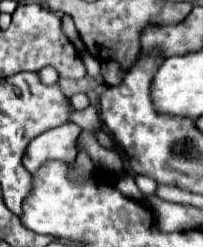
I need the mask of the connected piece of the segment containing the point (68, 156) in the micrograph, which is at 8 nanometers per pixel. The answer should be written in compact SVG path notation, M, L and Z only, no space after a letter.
M64 123L60 127L48 129L36 139L30 141L26 153L24 153L24 167L34 173L44 161L48 159L62 159L62 161L74 161L76 149L74 141L80 135L80 127L76 123Z

